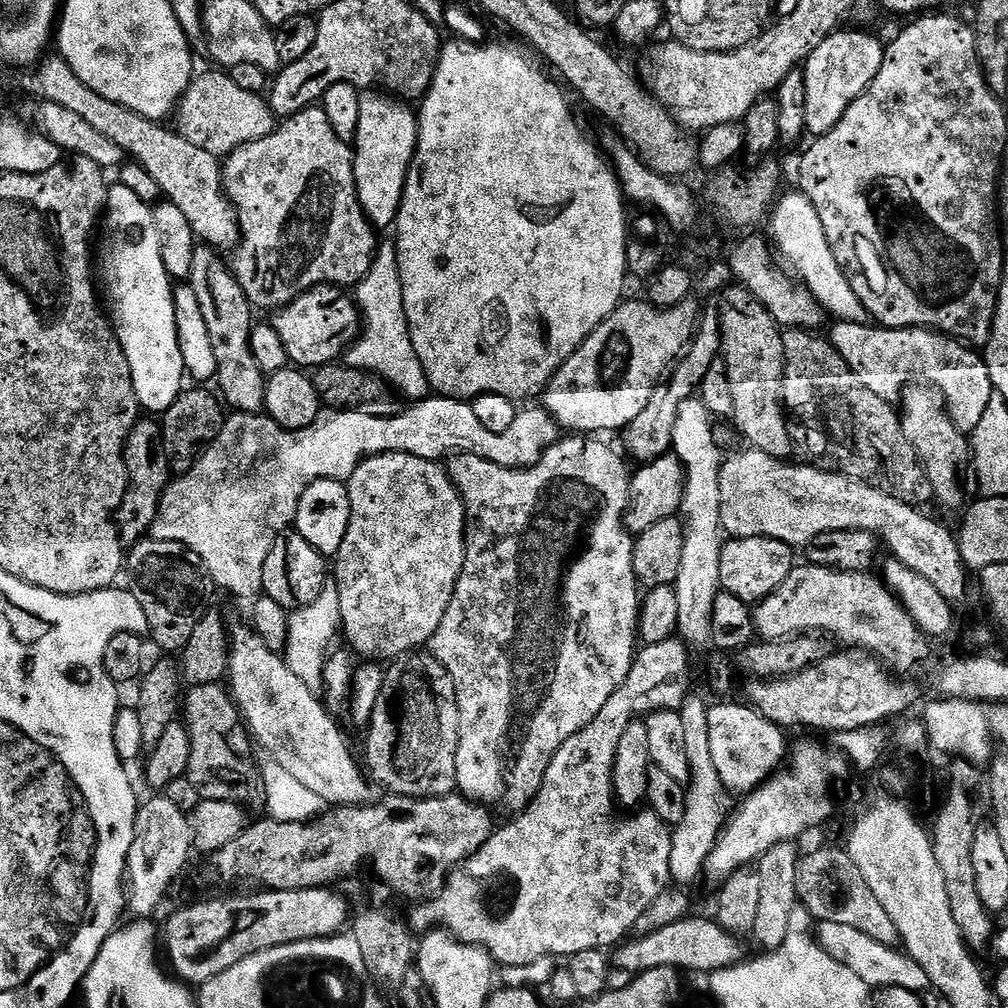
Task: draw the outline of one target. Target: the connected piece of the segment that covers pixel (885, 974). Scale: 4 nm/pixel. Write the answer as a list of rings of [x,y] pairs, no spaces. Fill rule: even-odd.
[[[819,922],[817,929],[814,936],[821,947],[838,962],[854,970],[870,989],[905,988],[920,994],[923,993],[923,988],[929,987],[926,970],[922,970],[920,963],[908,955],[907,951],[899,947],[891,948],[882,942],[874,942],[870,934],[862,934],[862,930],[854,930],[854,926],[841,926],[839,922]]]

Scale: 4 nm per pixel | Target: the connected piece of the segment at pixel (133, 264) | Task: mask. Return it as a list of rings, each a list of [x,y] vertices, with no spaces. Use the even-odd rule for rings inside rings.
[[[119,182],[113,183],[108,190],[102,232],[103,228],[104,241],[98,244],[98,280],[106,297],[112,327],[126,354],[126,362],[130,362],[134,394],[141,409],[148,414],[163,414],[185,391],[186,373],[174,318],[174,281],[166,266],[162,266],[152,208],[142,202],[134,190],[128,190]]]

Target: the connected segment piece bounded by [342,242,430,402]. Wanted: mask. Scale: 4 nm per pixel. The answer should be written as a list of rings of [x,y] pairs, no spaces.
[[[381,243],[377,247],[370,270],[359,284],[355,285],[354,299],[362,309],[362,331],[356,337],[355,344],[344,353],[343,363],[363,372],[372,372],[375,376],[381,376],[401,397],[409,396],[409,401],[425,399],[429,395],[430,385],[426,378],[426,370],[410,338],[402,298],[402,274],[398,270],[395,243]]]

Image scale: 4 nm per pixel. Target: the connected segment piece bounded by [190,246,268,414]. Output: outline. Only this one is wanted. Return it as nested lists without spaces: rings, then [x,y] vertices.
[[[198,246],[194,250],[194,263],[190,266],[190,283],[202,306],[202,314],[206,314],[210,342],[214,342],[214,358],[218,358],[215,383],[220,384],[219,395],[229,409],[260,414],[265,411],[268,382],[258,362],[254,360],[254,354],[250,352],[254,308],[233,274],[229,261],[220,256],[223,255],[211,246]]]

